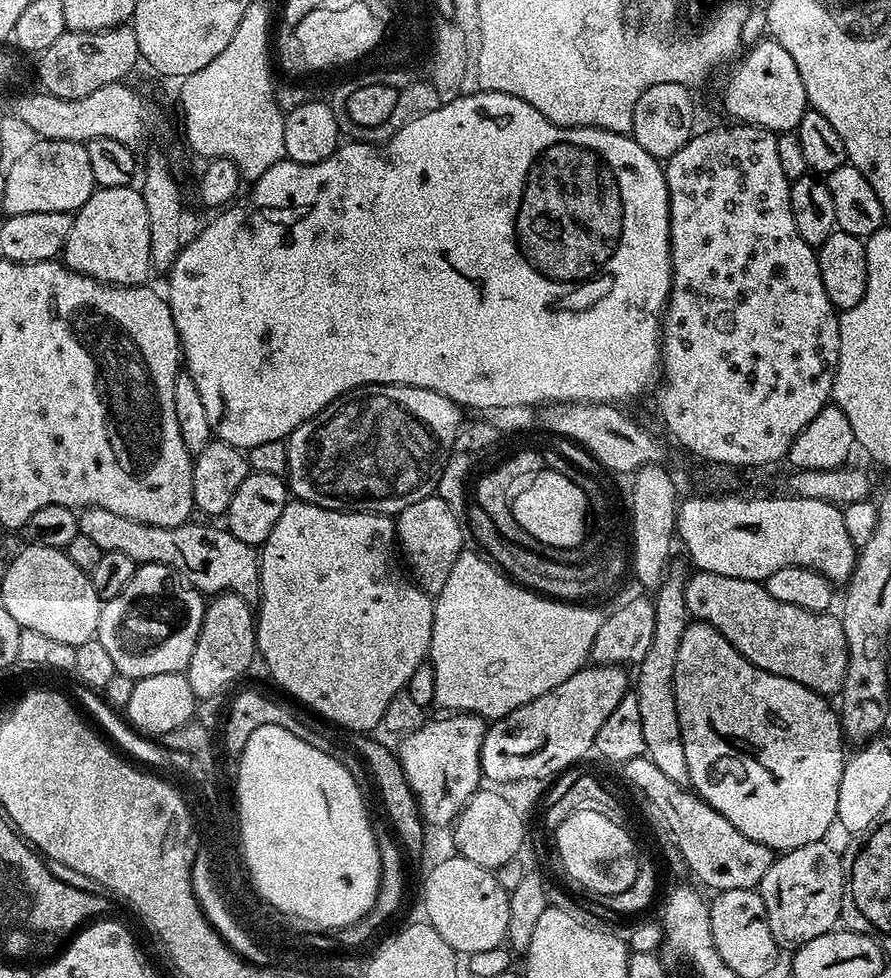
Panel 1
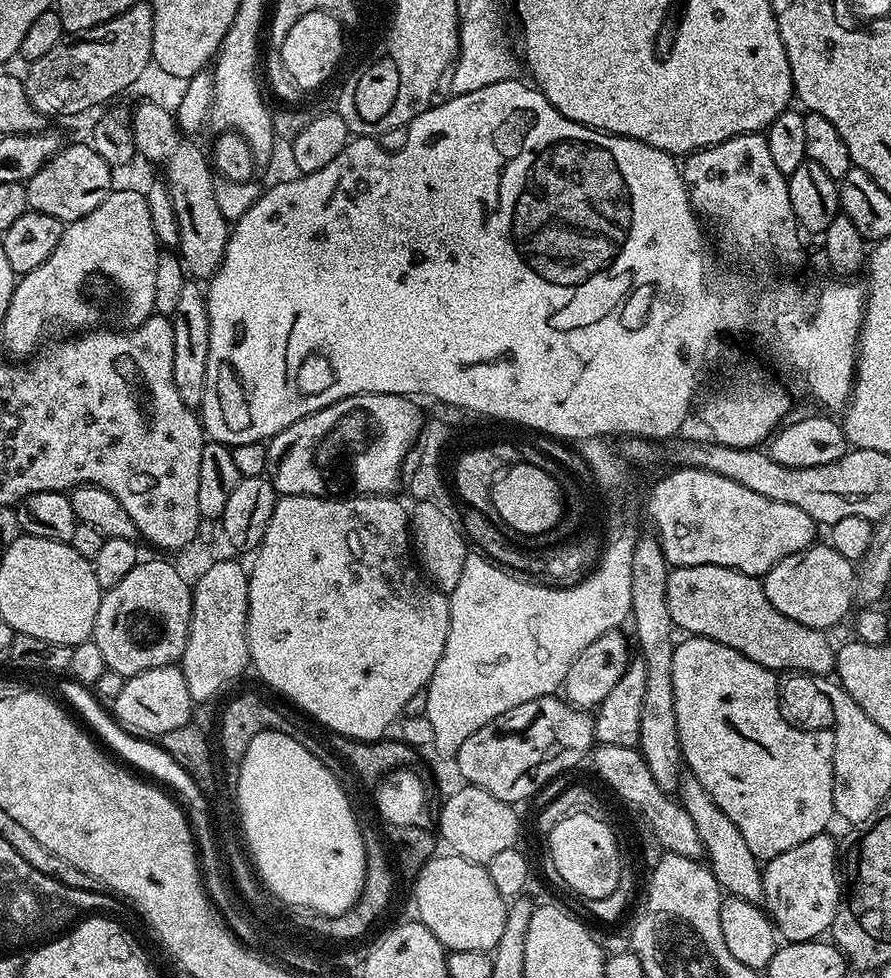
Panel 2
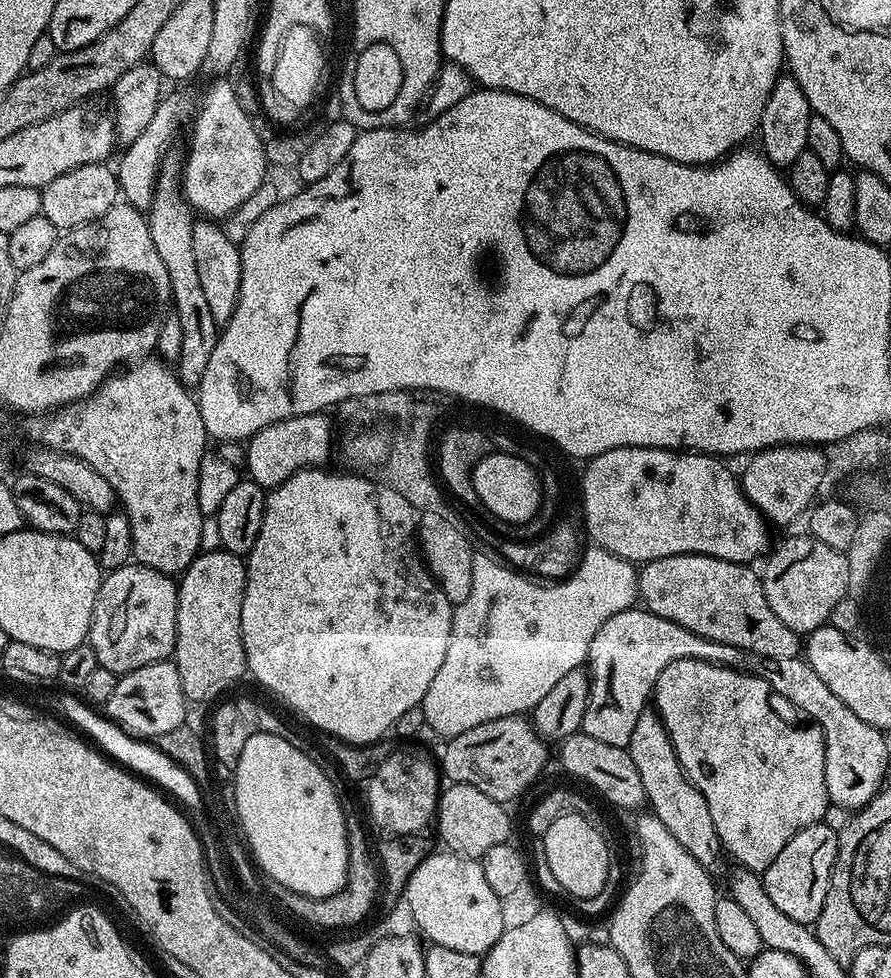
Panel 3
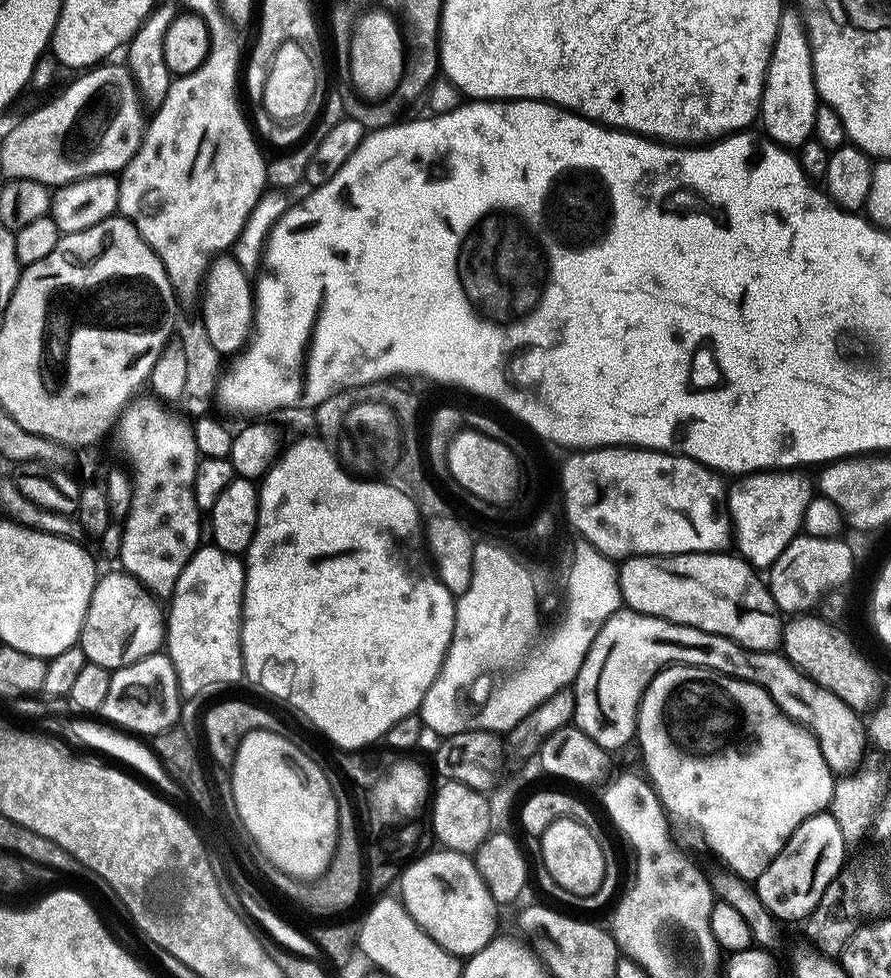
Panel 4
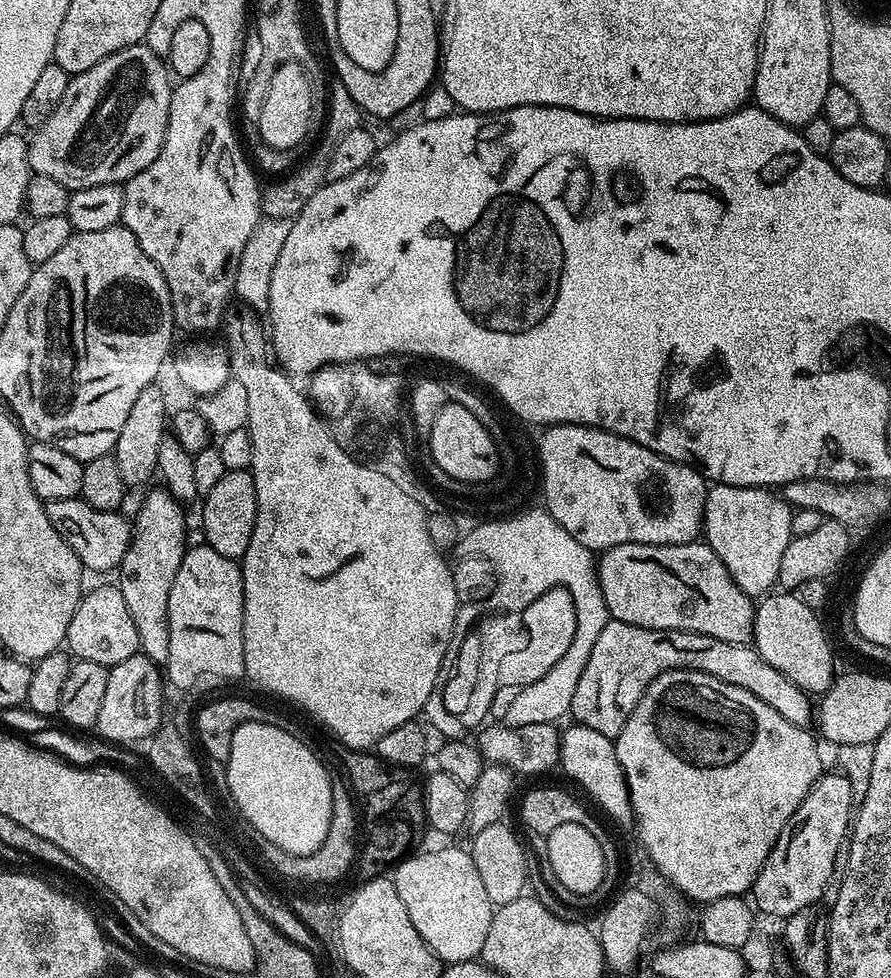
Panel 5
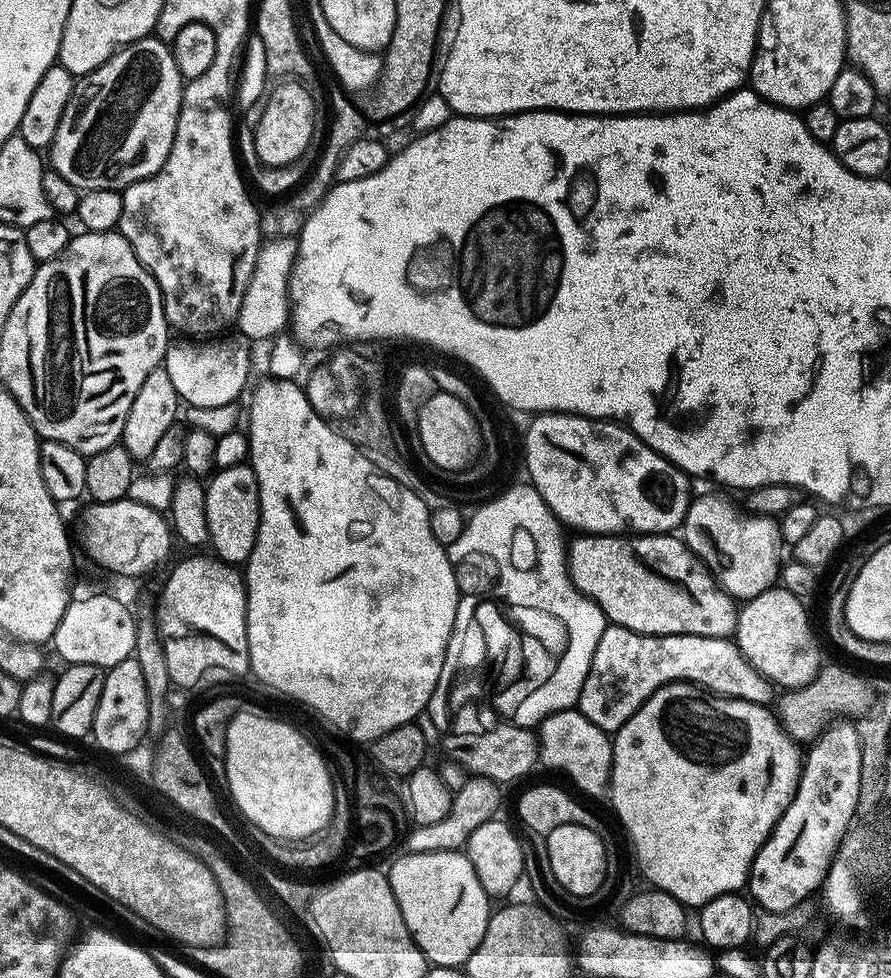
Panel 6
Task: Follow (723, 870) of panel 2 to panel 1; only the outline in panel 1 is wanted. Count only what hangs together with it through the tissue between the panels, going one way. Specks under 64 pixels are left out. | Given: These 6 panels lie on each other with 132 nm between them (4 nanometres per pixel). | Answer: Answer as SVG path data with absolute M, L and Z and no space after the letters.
M669 571L662 585L654 592L654 638L646 649L646 658L634 672L634 694L638 698L638 710L642 717L642 735L646 741L649 760L675 784L688 784L686 750L682 750L682 734L678 722L678 706L674 690L674 670L678 666L678 646L682 646L682 634L686 634L690 613L684 605L685 577Z

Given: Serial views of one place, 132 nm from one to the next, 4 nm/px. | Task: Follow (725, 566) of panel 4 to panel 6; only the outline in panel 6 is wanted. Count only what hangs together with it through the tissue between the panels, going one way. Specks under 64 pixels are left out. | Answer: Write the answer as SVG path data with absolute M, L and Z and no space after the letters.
M609 533L578 534L566 546L568 575L573 586L582 595L590 598L603 610L609 623L615 627L634 630L643 636L698 636L718 637L727 639L736 631L738 619L738 604L735 599L722 590L708 571L702 569L700 562L694 556L684 556L688 560L691 572L684 572L680 580L672 580L668 572L664 572L664 564L656 568L652 560L648 560L648 540L667 540L669 533L641 533L637 536Z

